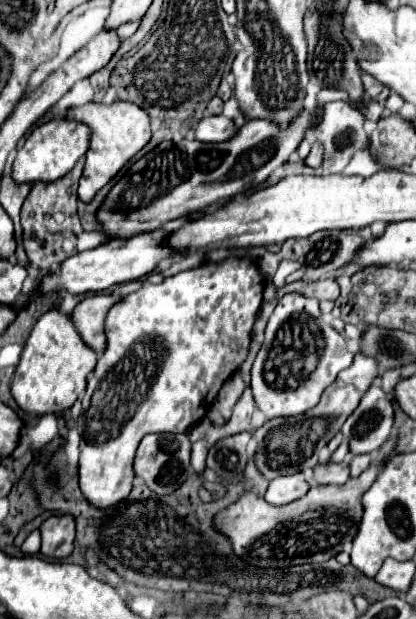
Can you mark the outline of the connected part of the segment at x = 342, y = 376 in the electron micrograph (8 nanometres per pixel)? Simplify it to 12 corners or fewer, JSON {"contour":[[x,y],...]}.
{"contour":[[356,353],[316,407],[256,433],[266,479],[318,463],[378,377]]}

